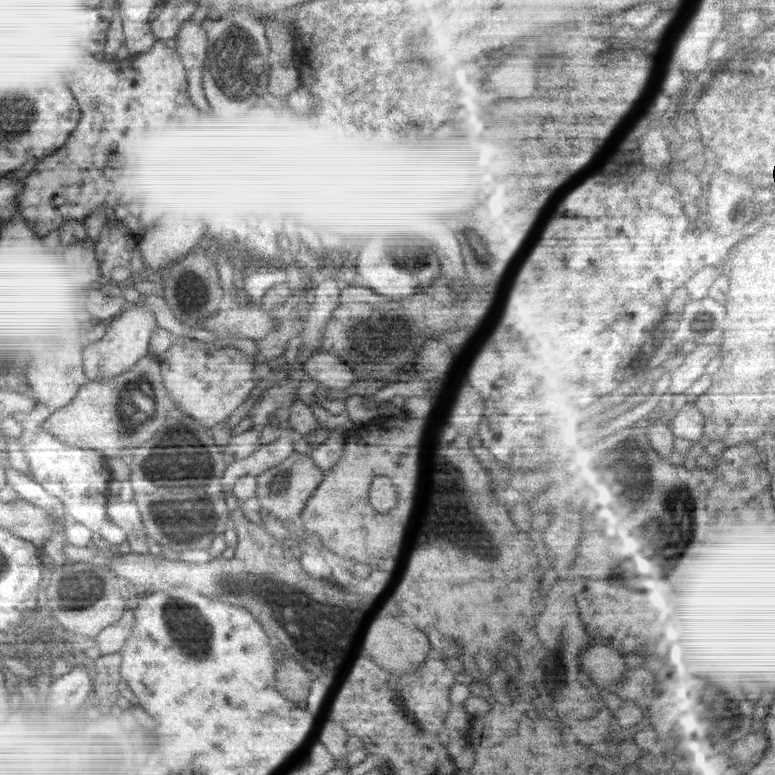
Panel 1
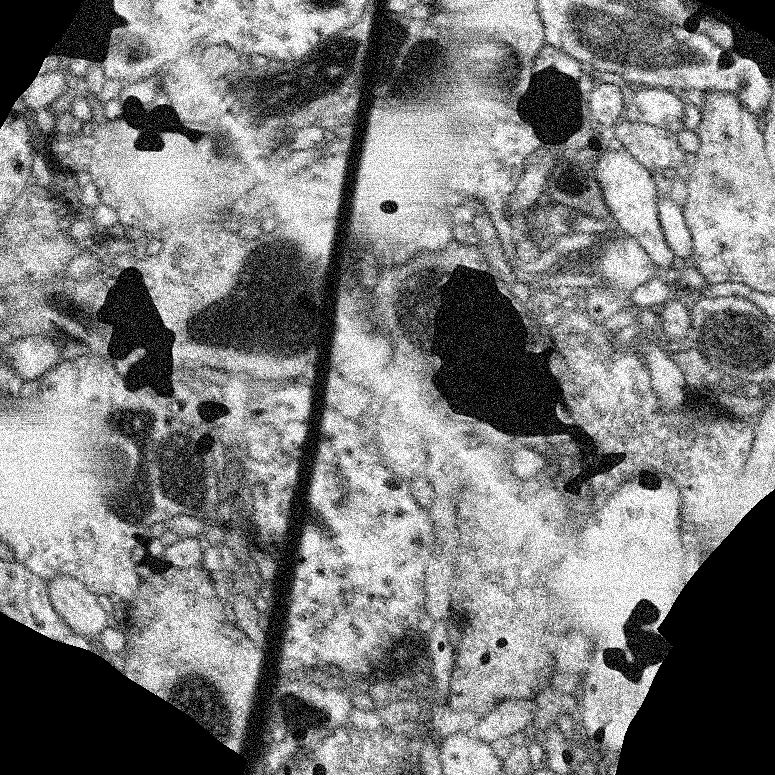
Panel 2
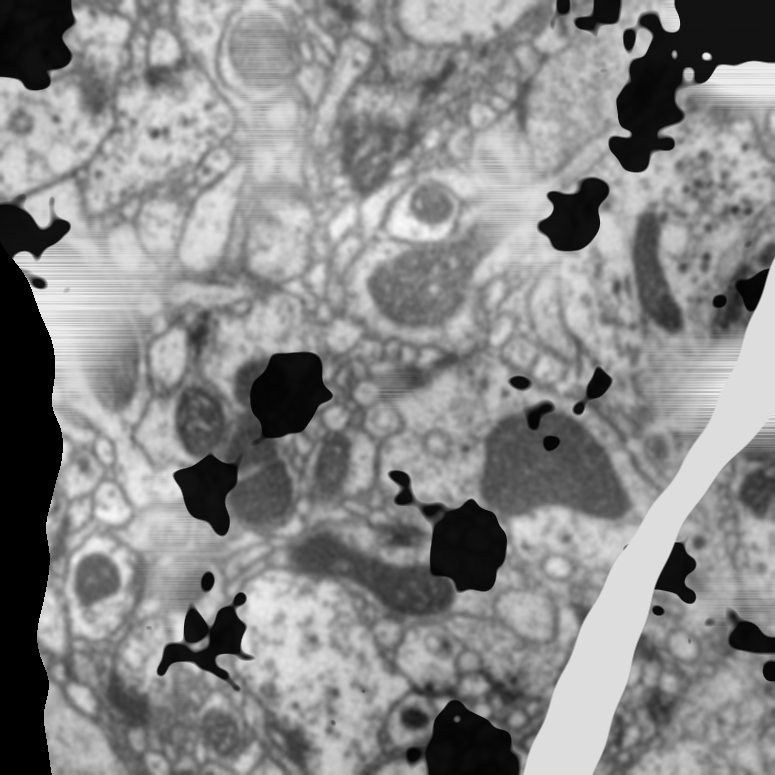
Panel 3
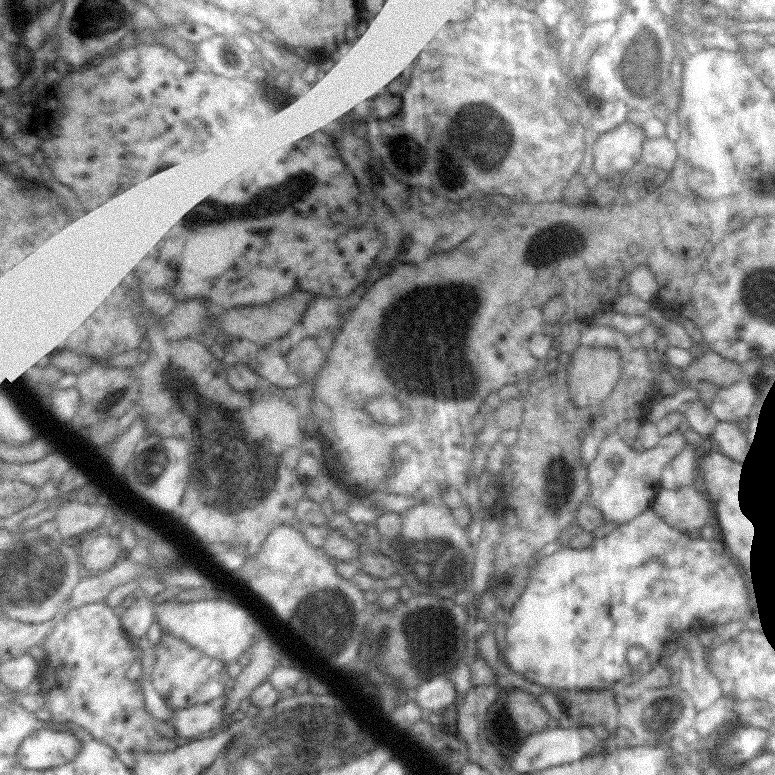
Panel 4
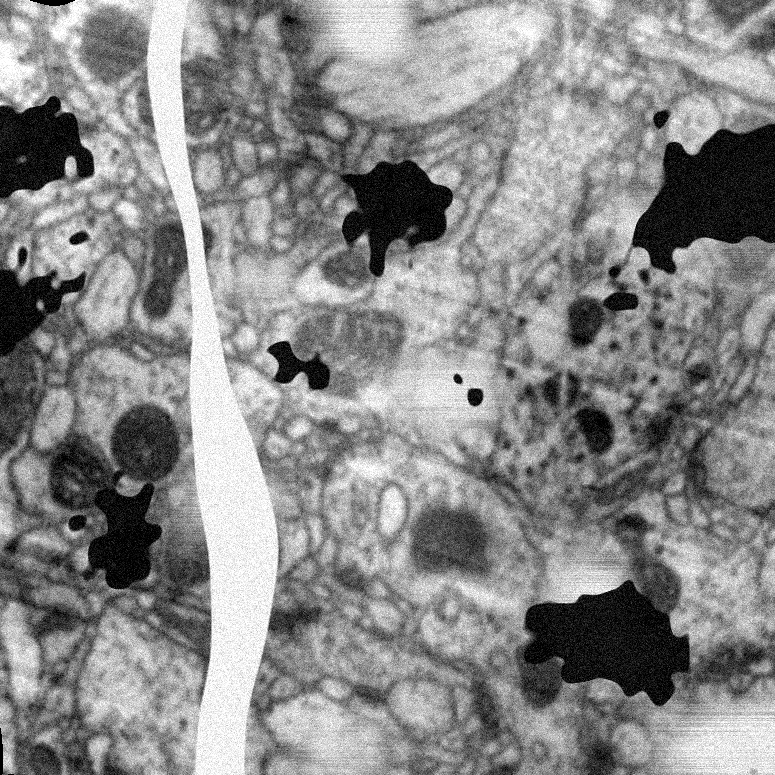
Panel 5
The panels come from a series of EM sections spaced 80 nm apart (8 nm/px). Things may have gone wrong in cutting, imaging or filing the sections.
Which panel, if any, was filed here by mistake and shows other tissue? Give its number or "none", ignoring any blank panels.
none

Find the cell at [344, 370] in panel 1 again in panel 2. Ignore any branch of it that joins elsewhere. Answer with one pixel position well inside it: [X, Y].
[438, 232]

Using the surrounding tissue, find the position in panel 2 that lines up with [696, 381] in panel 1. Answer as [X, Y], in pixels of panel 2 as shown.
[225, 586]

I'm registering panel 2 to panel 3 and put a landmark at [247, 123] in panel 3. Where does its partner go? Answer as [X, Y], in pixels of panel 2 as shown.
[690, 285]

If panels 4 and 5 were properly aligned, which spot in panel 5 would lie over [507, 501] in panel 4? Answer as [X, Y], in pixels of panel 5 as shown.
[301, 614]

